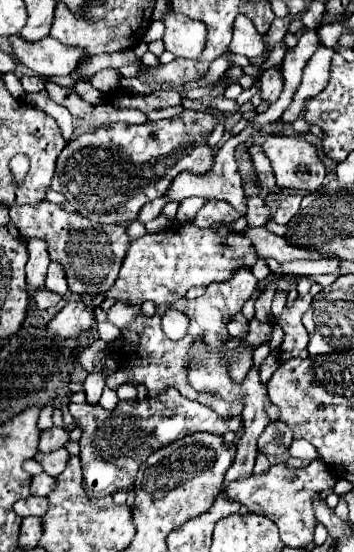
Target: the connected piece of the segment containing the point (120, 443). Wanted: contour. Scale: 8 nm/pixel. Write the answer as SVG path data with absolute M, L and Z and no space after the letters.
M167 388L157 398L145 398L143 402L119 402L115 410L103 410L101 406L89 404L69 404L69 412L75 422L83 428L79 440L81 468L83 468L83 488L89 498L101 498L115 494L119 490L133 490L139 466L147 456L187 434L193 432L239 432L243 418L219 418L207 406L183 398L175 388Z

